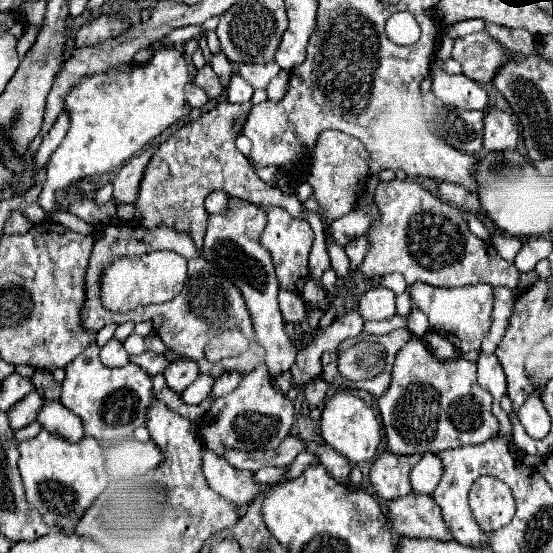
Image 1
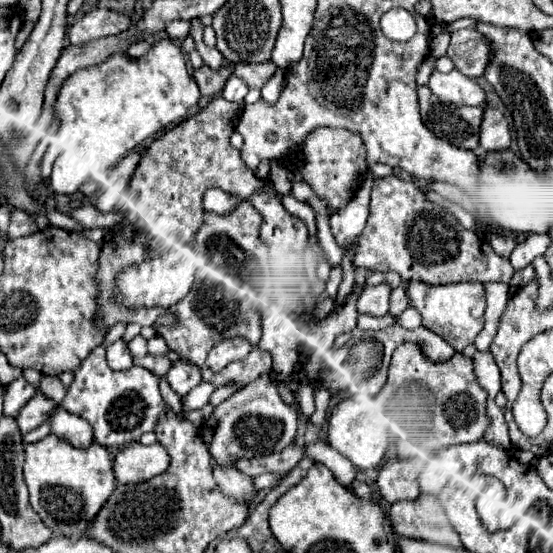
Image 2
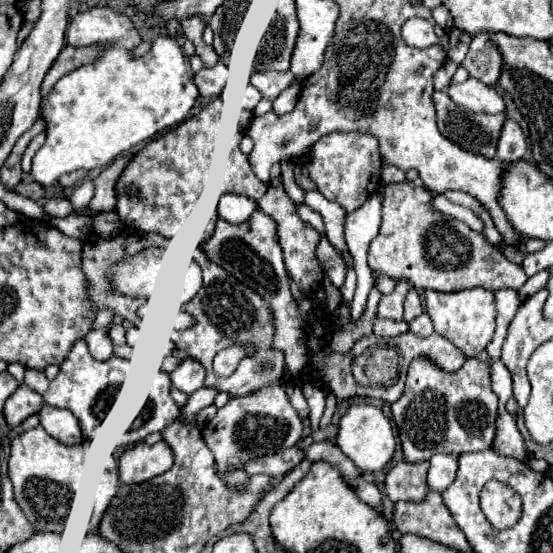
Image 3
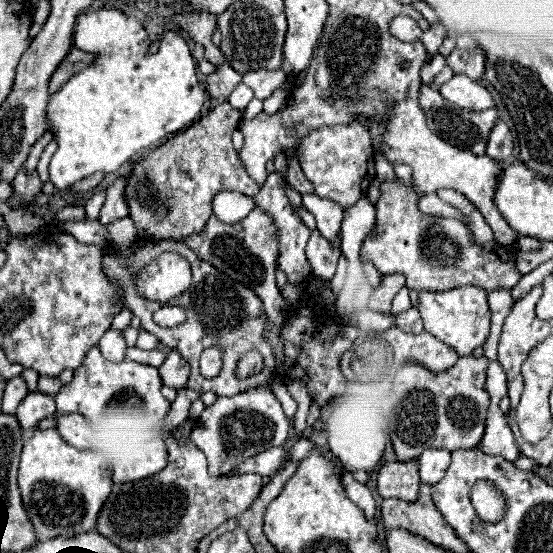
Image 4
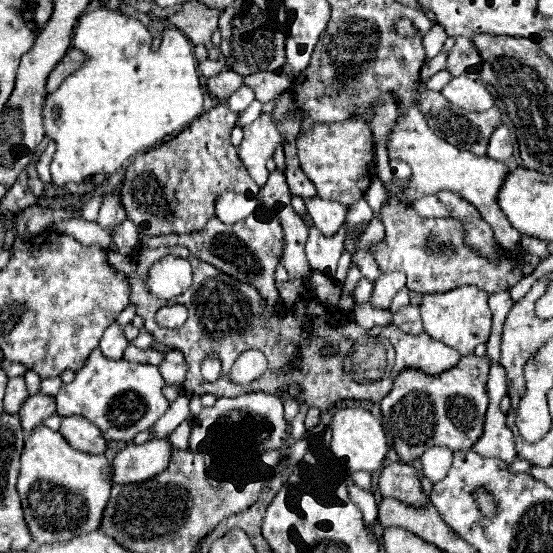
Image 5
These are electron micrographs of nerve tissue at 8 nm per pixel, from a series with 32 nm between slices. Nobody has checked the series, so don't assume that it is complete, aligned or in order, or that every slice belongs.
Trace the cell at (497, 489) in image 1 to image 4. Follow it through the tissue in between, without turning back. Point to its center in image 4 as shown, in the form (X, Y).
(489, 506)

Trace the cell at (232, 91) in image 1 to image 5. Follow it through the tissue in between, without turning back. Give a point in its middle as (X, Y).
(241, 100)

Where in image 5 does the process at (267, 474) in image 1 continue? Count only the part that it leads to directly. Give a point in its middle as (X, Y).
(165, 519)

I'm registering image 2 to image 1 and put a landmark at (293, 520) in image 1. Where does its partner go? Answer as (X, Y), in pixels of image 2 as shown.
(298, 524)

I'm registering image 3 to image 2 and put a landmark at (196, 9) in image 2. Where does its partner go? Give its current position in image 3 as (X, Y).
(194, 11)

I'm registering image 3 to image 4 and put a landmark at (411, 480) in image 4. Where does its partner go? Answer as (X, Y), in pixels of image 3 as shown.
(421, 483)

